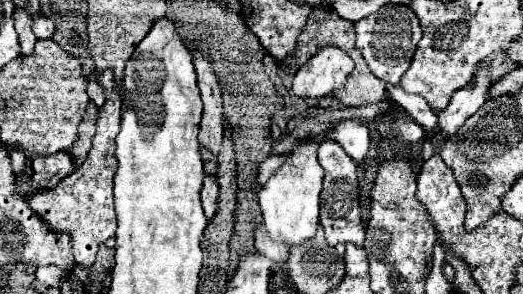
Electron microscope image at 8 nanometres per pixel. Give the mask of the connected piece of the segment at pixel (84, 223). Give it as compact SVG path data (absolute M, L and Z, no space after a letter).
M104 71L98 81L106 87L106 103L100 107L98 113L98 129L92 139L92 149L88 151L86 161L72 173L66 175L66 179L60 179L60 183L50 191L36 191L26 199L28 207L52 229L58 233L68 233L72 243L72 255L76 259L76 265L88 269L96 261L96 253L102 243L106 243L116 233L116 211L114 211L114 173L118 167L116 155L114 155L114 143L116 135L120 131L122 121L122 99L116 93L114 75L112 71Z

